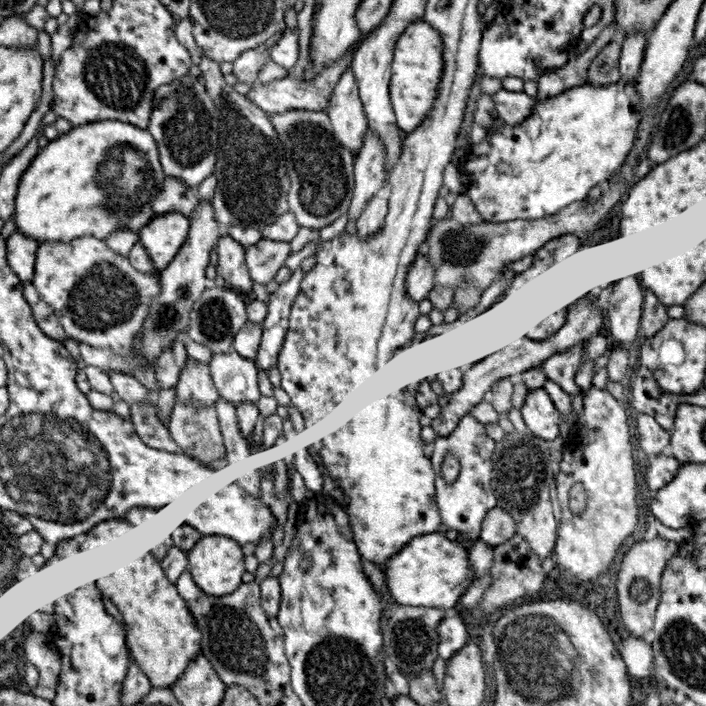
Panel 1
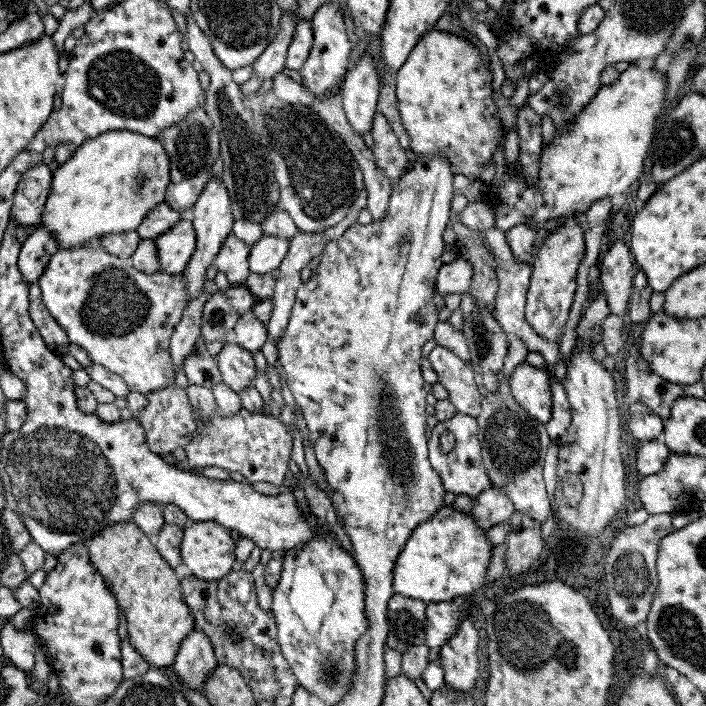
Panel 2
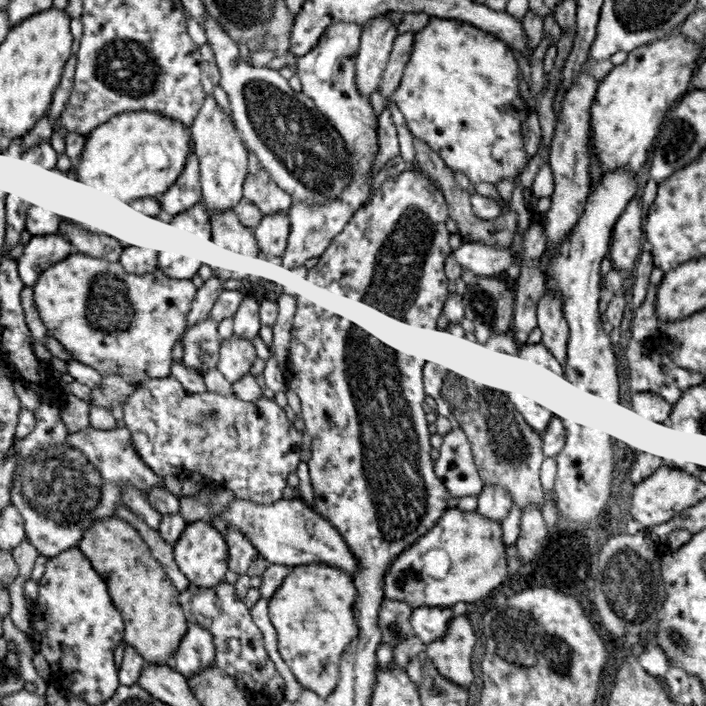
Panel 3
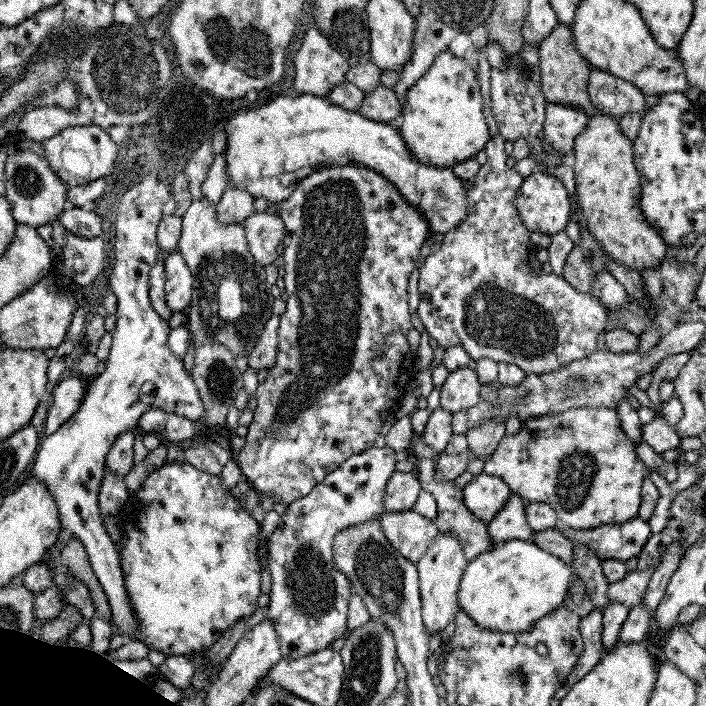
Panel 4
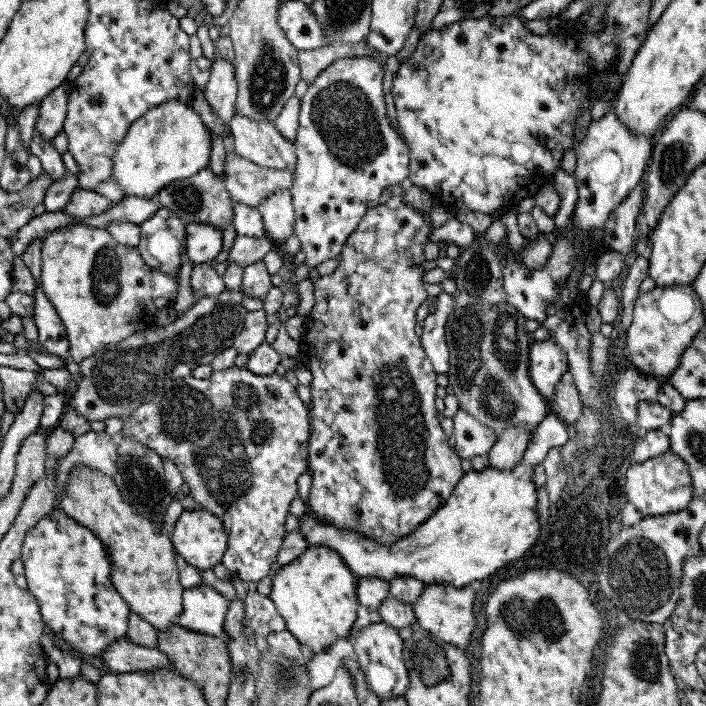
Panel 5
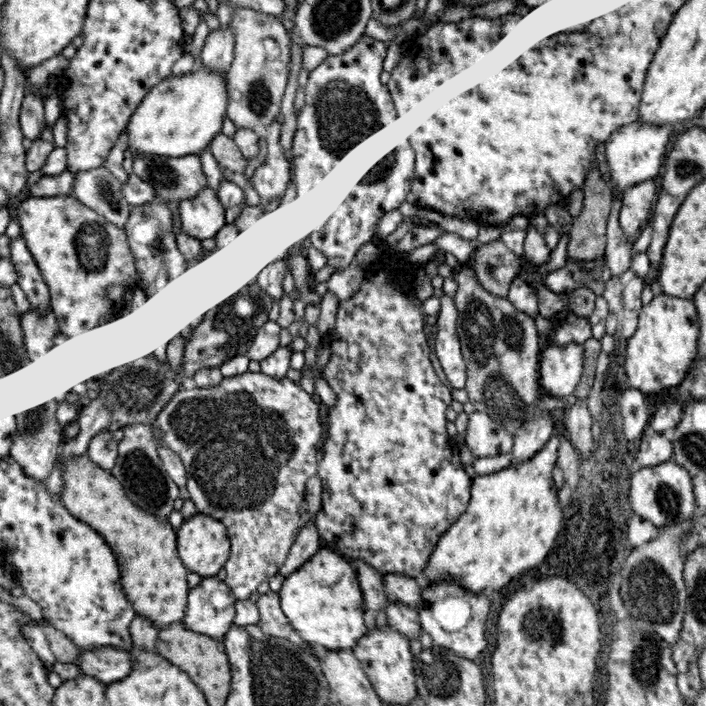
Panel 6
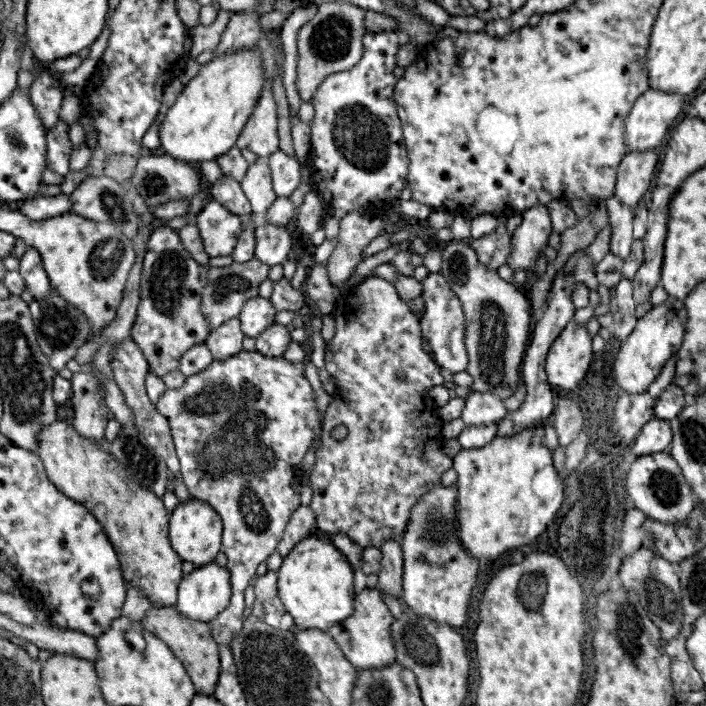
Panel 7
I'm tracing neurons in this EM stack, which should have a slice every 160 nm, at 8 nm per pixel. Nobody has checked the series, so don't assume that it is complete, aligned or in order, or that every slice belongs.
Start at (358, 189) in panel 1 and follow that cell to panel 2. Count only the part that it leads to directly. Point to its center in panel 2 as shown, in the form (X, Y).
(390, 158)

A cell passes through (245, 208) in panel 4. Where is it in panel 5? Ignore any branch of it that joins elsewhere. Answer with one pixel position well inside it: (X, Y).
(508, 449)

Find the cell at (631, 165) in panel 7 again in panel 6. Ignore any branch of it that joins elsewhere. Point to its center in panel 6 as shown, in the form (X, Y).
(636, 200)

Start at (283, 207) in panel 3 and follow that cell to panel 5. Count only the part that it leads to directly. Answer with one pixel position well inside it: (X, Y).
(246, 183)

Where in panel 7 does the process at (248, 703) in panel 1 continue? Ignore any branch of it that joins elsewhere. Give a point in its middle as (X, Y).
(191, 640)

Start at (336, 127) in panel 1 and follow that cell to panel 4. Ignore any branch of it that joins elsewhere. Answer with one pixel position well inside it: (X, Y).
(259, 650)

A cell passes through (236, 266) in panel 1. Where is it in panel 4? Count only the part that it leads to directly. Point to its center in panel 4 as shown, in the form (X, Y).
(453, 517)

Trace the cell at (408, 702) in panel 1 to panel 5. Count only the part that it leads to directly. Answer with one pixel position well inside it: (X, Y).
(378, 648)

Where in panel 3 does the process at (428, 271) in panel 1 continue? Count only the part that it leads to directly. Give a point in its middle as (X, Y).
(485, 260)

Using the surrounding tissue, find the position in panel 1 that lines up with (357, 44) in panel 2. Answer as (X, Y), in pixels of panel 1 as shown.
(351, 33)

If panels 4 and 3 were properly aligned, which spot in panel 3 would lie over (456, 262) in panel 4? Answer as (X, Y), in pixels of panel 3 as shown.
(270, 472)

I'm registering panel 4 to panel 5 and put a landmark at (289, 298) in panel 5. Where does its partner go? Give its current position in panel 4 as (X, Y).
(403, 421)

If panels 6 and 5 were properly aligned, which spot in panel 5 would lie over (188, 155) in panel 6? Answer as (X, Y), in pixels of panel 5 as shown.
(198, 171)

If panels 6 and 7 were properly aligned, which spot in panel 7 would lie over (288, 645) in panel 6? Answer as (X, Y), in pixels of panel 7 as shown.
(282, 636)

